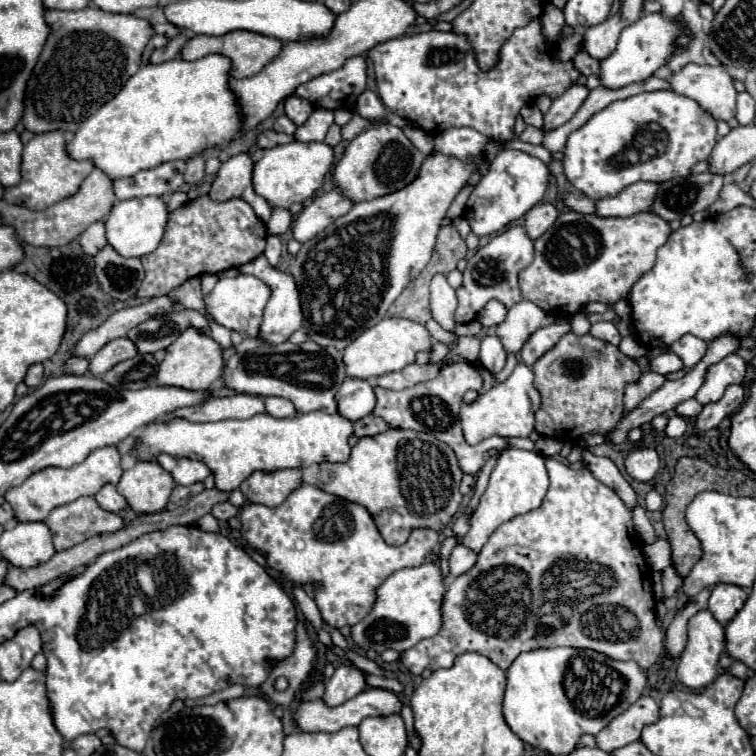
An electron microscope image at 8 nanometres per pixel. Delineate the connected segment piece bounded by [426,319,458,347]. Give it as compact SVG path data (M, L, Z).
M430 319L428 323L426 323L426 329L428 329L428 333L436 339L436 341L440 341L440 343L448 343L450 347L456 347L456 341L458 341L458 337L454 335L454 333L450 333L450 331L446 331L446 329L442 329L434 319Z

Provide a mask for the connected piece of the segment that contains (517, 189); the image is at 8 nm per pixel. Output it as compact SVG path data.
M506 149L500 155L496 155L496 159L490 163L488 173L470 193L464 217L478 237L492 235L496 231L502 231L506 225L518 221L526 211L530 211L536 203L540 203L546 185L548 185L548 167L540 159L522 151Z

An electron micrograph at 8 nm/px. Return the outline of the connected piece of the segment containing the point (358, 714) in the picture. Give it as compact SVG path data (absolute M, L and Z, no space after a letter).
M368 687L366 691L362 691L360 695L356 695L354 699L348 699L346 703L338 705L338 707L328 707L324 701L316 699L316 701L304 701L298 705L298 711L294 715L294 721L296 725L306 731L306 733L318 733L318 731L324 731L324 733L334 733L334 731L340 731L348 725L352 727L358 727L360 721L364 717L388 717L388 715L398 715L400 709L402 709L402 701L396 693L388 691L388 689L372 689Z

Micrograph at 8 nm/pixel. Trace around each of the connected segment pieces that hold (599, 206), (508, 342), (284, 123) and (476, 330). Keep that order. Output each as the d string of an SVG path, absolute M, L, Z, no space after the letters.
M634 183L624 187L620 195L598 199L596 203L596 215L598 217L632 217L640 211L646 211L656 197L658 183Z
M520 301L508 309L506 319L496 329L496 337L500 339L506 353L518 353L536 329L546 327L552 321L554 317L532 301Z
M282 115L282 117L278 117L276 119L276 123L274 123L274 131L278 131L278 133L288 133L288 135L292 135L294 131L296 131L296 125L286 117L286 115Z
M474 320L470 323L458 324L453 331L458 337L461 336L478 336L481 331L481 324Z

